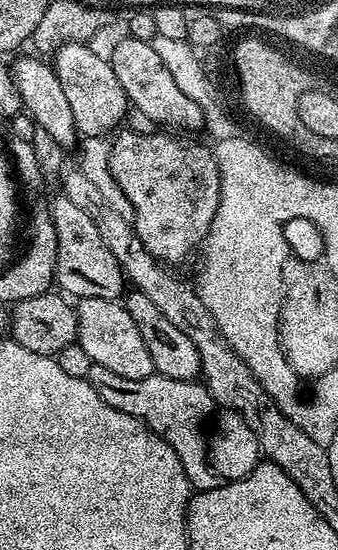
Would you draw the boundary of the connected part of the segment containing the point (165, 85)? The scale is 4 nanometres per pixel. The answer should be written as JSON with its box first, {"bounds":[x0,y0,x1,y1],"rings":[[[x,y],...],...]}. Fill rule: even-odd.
{"bounds":[108,36,204,132],"rings":[[[123,36],[108,54],[113,72],[126,93],[129,105],[144,112],[162,128],[173,128],[178,132],[198,132],[204,123],[200,105],[192,100],[172,78],[172,73],[164,66],[164,61],[156,56],[156,48],[145,38]]]}

